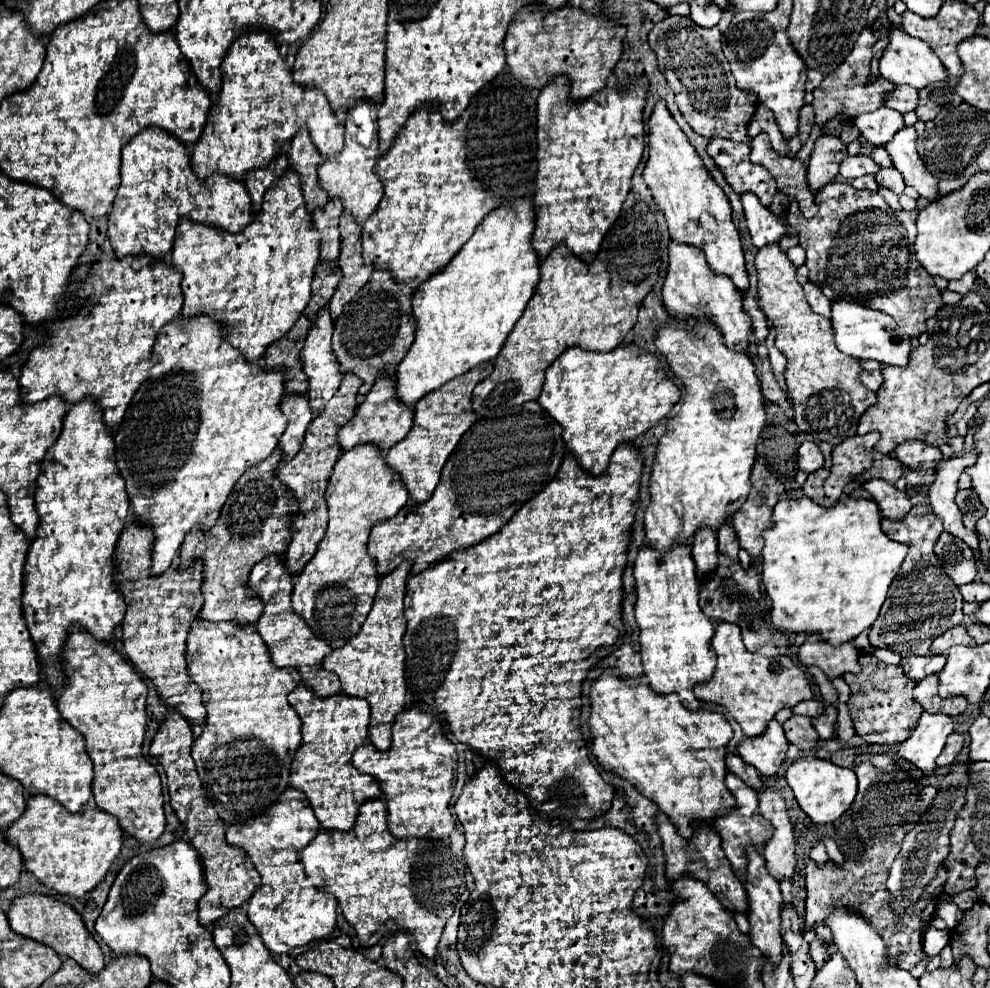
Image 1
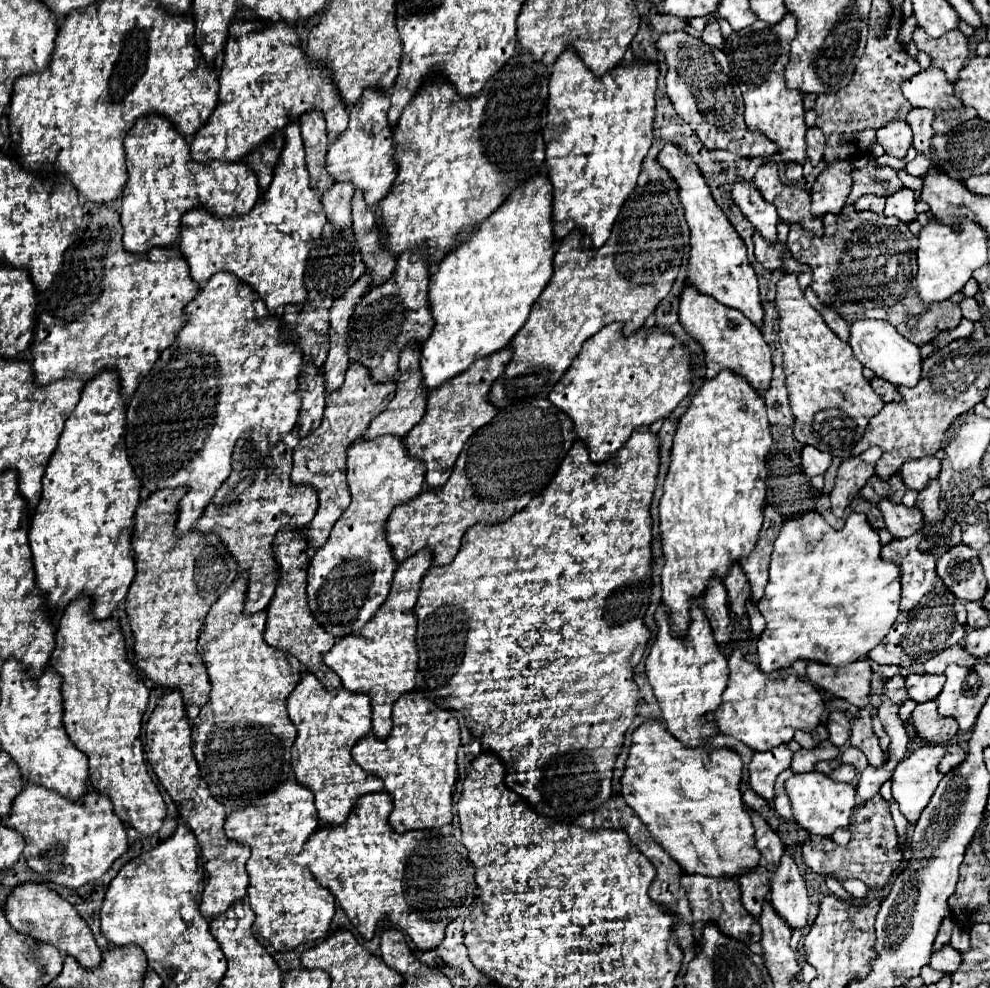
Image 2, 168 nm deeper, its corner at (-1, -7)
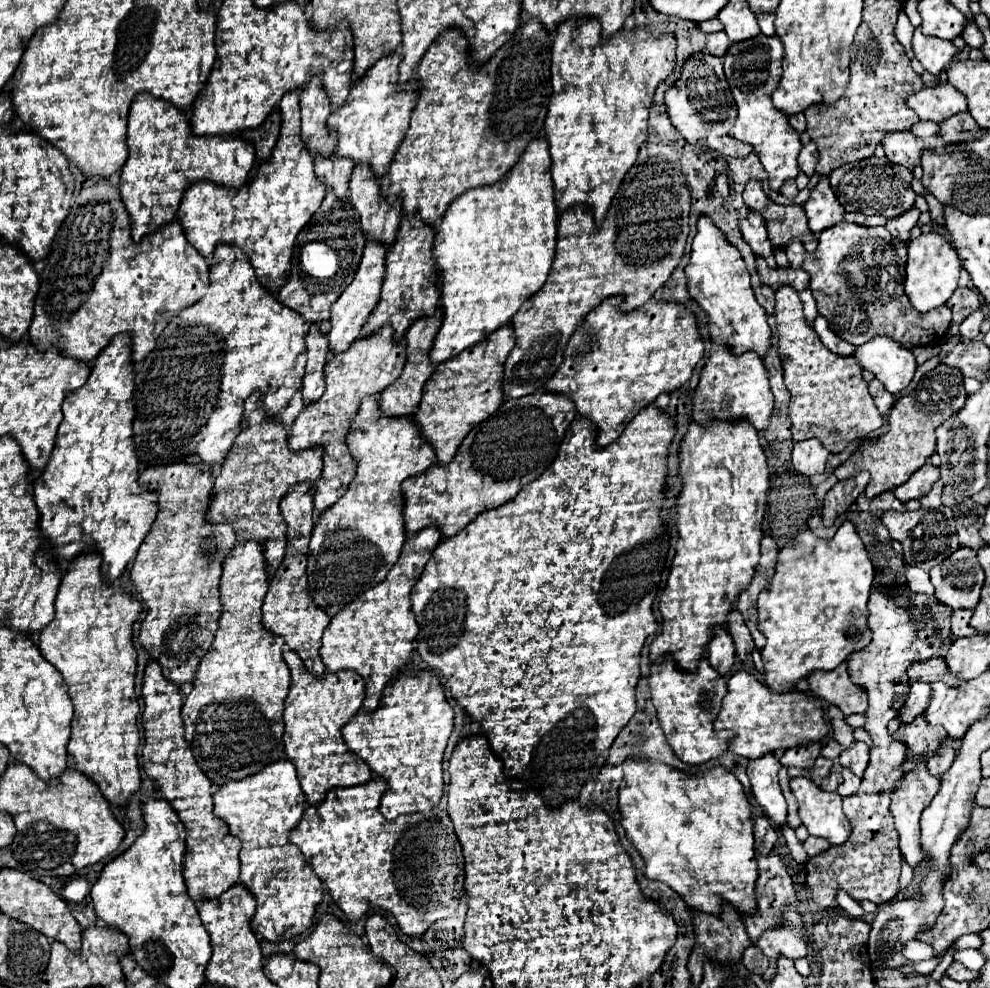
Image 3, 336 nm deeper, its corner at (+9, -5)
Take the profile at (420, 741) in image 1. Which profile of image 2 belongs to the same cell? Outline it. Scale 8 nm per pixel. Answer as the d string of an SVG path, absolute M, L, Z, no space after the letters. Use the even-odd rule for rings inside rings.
M409 691L393 703L393 729L385 739L379 739L373 733L361 737L353 747L353 759L369 773L377 775L385 783L385 791L393 797L393 811L389 823L397 833L407 833L413 829L435 829L451 823L453 817L453 789L457 781L457 749L459 749L459 723L455 715L437 705L435 701Z

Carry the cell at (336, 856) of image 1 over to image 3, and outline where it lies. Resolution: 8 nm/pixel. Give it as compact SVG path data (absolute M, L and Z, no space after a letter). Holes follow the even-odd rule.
M373 777L371 781L363 783L363 785L355 785L355 787L335 787L329 791L329 795L321 801L321 805L317 807L309 807L305 813L303 813L303 819L301 823L295 827L295 837L297 837L297 847L301 849L301 853L305 855L305 859L311 863L313 871L317 873L317 877L327 885L333 901L343 909L343 913L347 915L347 919L351 923L357 923L367 911L375 911L375 909L381 909L381 911L389 911L397 923L399 923L399 929L409 935L409 937L415 937L415 939L421 939L425 935L425 931L439 919L445 919L445 917L451 917L459 903L461 903L461 897L465 895L465 869L463 869L463 853L461 853L461 845L453 833L453 823L447 815L445 809L437 807L429 813L417 813L417 815L403 815L403 817L397 817L395 821L387 821L381 813L379 813L379 801L383 797L383 791L385 791L385 783L381 781L381 777Z

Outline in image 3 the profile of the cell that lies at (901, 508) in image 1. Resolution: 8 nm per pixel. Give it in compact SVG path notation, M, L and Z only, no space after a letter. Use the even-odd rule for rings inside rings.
M921 509L917 511L885 511L881 517L883 525L889 529L889 535L897 541L905 541L905 537L913 537L913 529L917 529L917 525L921 525L921 521L925 521L925 513L921 513Z

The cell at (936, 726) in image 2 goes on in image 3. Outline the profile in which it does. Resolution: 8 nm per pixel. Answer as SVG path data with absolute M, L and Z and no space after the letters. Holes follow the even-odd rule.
M917 715L911 723L899 725L895 739L905 743L907 749L915 755L931 755L947 737L945 729L929 725L929 721L925 721L925 715Z

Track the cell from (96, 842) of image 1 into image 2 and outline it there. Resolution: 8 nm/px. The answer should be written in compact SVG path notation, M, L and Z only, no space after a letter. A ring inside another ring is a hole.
M25 785L13 799L11 815L7 815L5 825L25 837L23 853L27 865L43 875L43 879L45 873L51 873L47 881L65 887L81 887L101 877L113 861L127 851L125 825L113 813L109 797L97 789L89 789L85 799L71 801L43 785Z

